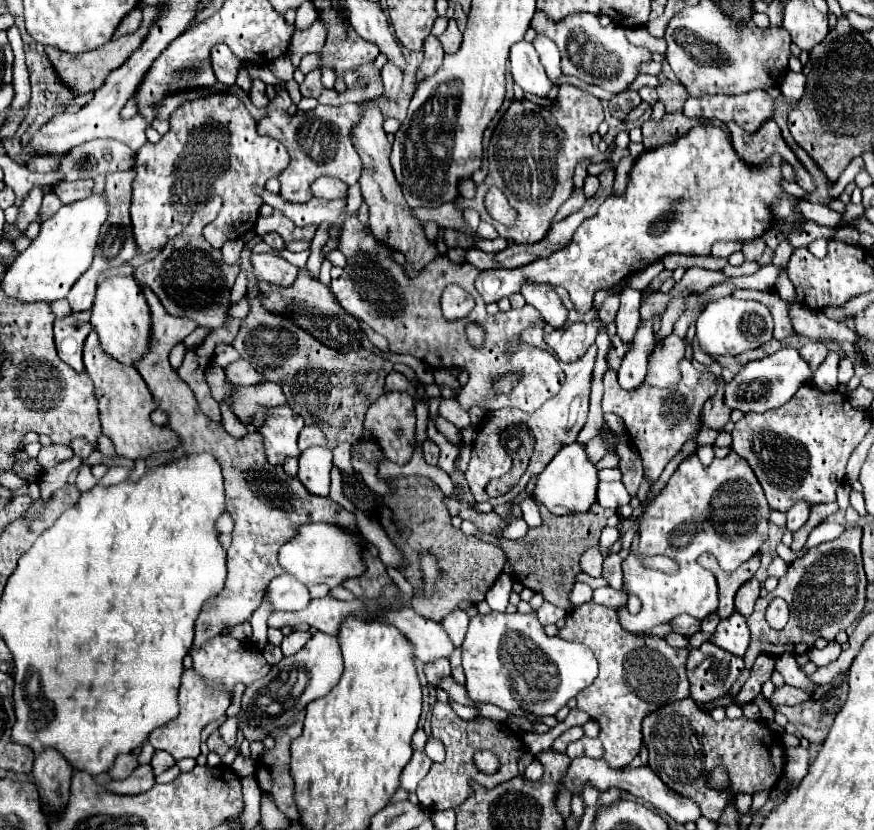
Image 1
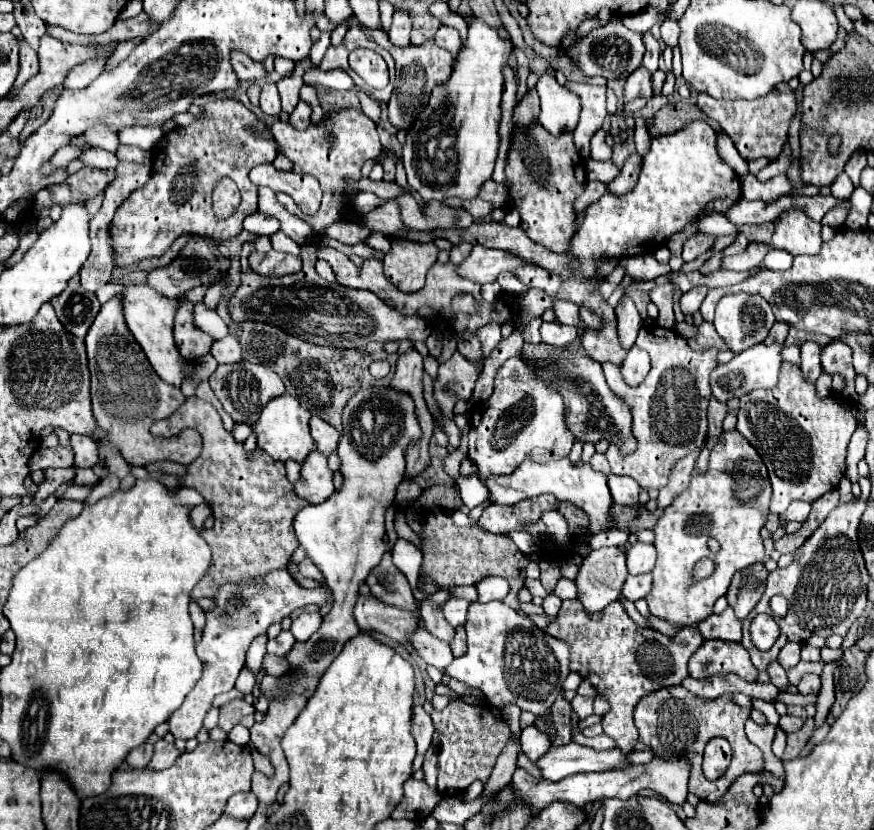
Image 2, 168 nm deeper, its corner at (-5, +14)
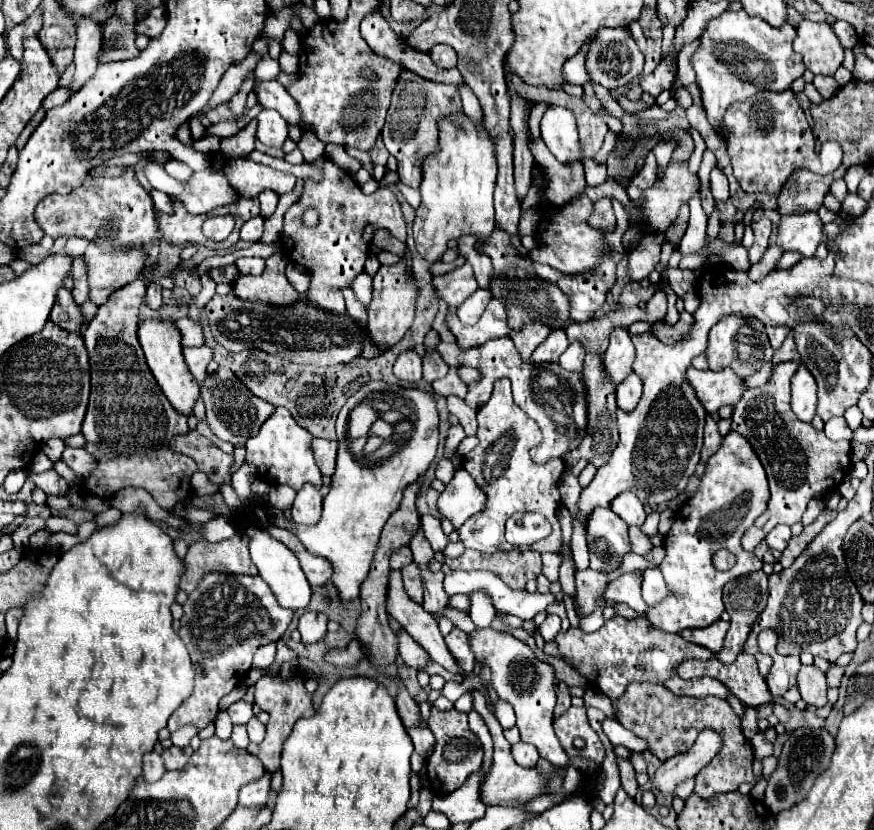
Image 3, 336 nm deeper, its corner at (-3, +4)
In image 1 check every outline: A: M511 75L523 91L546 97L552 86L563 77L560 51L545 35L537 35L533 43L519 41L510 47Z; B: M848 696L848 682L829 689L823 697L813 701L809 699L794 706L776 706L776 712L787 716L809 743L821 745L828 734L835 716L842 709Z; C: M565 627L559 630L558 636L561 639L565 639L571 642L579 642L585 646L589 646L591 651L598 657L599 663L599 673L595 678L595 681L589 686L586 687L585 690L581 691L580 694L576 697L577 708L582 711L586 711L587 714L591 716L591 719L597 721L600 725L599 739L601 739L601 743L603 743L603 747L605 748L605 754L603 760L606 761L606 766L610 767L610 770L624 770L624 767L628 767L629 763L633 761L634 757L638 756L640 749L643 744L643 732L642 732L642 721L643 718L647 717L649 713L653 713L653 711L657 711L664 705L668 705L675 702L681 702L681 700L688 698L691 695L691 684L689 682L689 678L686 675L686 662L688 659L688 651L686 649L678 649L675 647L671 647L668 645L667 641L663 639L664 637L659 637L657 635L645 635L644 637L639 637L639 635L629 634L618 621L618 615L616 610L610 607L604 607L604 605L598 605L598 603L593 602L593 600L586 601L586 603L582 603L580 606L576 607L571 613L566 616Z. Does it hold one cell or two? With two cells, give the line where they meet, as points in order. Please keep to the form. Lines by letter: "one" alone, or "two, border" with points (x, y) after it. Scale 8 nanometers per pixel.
A: two, border (532, 43), (548, 81), (552, 85)
B: one
C: one

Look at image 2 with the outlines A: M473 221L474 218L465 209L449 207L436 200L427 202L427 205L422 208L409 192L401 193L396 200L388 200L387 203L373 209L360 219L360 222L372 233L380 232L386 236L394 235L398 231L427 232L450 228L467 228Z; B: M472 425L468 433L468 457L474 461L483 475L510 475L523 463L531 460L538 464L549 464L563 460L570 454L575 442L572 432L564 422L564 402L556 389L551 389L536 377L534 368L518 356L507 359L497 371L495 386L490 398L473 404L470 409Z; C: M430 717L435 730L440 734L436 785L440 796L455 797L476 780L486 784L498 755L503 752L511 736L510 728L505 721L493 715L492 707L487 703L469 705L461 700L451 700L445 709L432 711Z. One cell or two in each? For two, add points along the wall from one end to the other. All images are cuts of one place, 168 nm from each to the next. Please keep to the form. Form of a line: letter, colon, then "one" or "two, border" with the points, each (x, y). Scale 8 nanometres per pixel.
A: two, border (396, 200), (401, 221), (409, 230)
B: one
C: one

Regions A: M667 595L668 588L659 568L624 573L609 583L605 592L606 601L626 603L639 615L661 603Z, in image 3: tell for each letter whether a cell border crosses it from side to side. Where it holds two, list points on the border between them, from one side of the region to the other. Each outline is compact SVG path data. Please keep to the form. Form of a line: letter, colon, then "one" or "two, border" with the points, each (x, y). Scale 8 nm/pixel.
A: two, border (643, 572), (640, 580), (640, 596), (649, 606)

